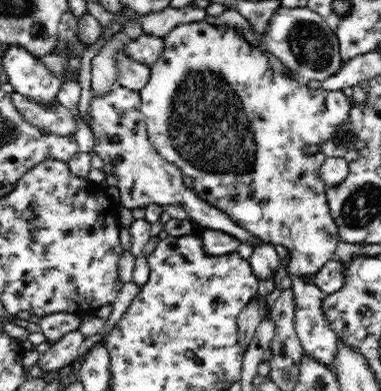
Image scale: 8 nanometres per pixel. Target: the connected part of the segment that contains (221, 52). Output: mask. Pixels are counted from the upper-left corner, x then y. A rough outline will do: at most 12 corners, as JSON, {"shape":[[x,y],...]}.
{"shape":[[185,22],[139,91],[196,196],[288,249],[295,332],[334,370],[316,273],[340,234],[308,155],[342,90]]}

